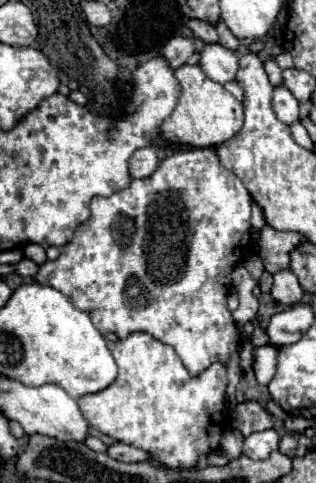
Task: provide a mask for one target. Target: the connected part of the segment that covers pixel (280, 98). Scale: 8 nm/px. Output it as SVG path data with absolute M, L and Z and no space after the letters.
M284 84L274 86L272 108L278 120L282 120L284 124L292 124L298 120L298 100L292 96L292 92Z

